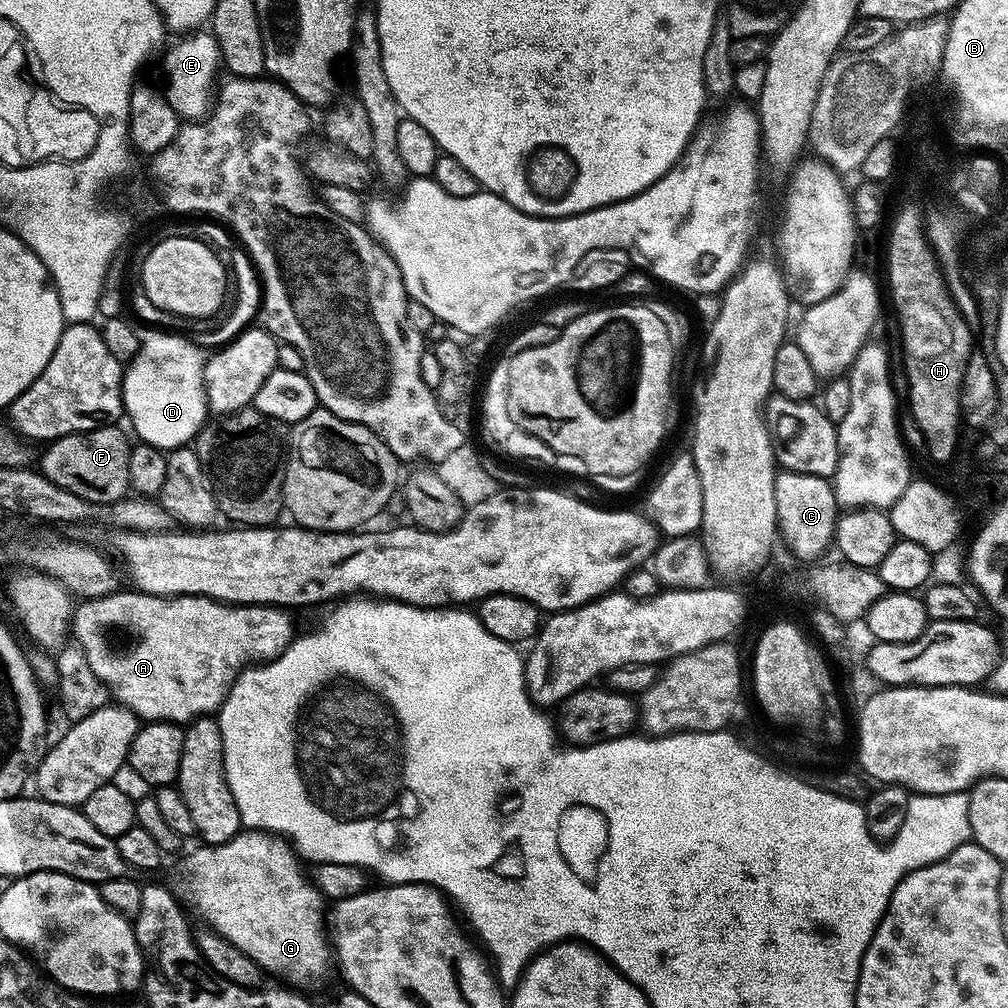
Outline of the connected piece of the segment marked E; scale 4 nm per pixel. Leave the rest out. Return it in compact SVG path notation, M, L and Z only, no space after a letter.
M206 30L187 33L177 40L180 41L167 52L164 60L164 74L167 82L166 86L164 85L164 93L171 108L180 119L196 122L203 119L212 108L214 80L222 64L220 47L215 36Z

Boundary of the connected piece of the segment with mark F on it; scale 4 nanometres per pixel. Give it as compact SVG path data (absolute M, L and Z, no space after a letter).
M105 426L89 432L75 432L62 437L61 440L51 441L45 448L48 449L45 450L38 468L54 486L60 486L62 490L76 494L78 498L82 498L91 504L115 504L117 500L123 500L129 495L128 453L130 443L128 444L120 426Z

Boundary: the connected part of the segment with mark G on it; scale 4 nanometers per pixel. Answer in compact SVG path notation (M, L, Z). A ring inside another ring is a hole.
M242 830L237 836L230 838L230 842L204 844L199 847L188 856L188 888L192 891L193 898L196 899L197 910L204 915L203 923L207 927L213 928L218 934L222 934L222 938L234 942L234 946L238 946L238 950L242 950L250 958L254 958L257 969L264 971L265 968L268 972L277 972L278 975L285 976L288 979L285 981L288 982L304 980L307 976L316 976L327 966L328 960L330 964L330 940L326 935L326 901L320 891L314 887L311 879L306 878L305 873L304 876L300 873L301 861L294 855L294 849L289 841L266 832Z

